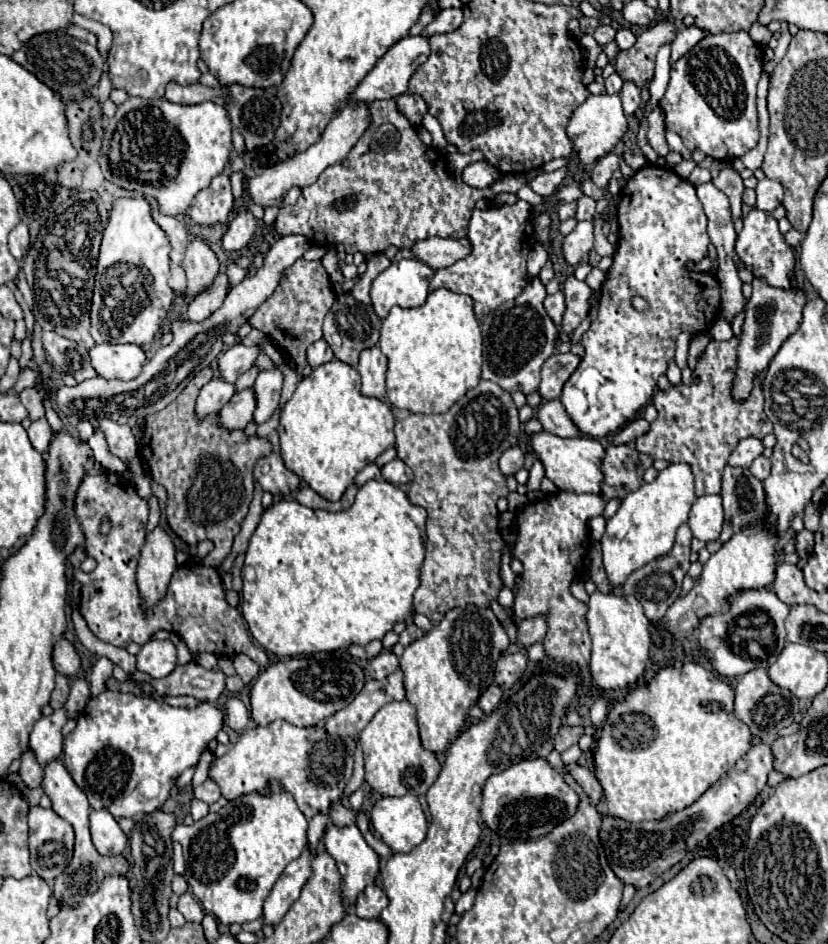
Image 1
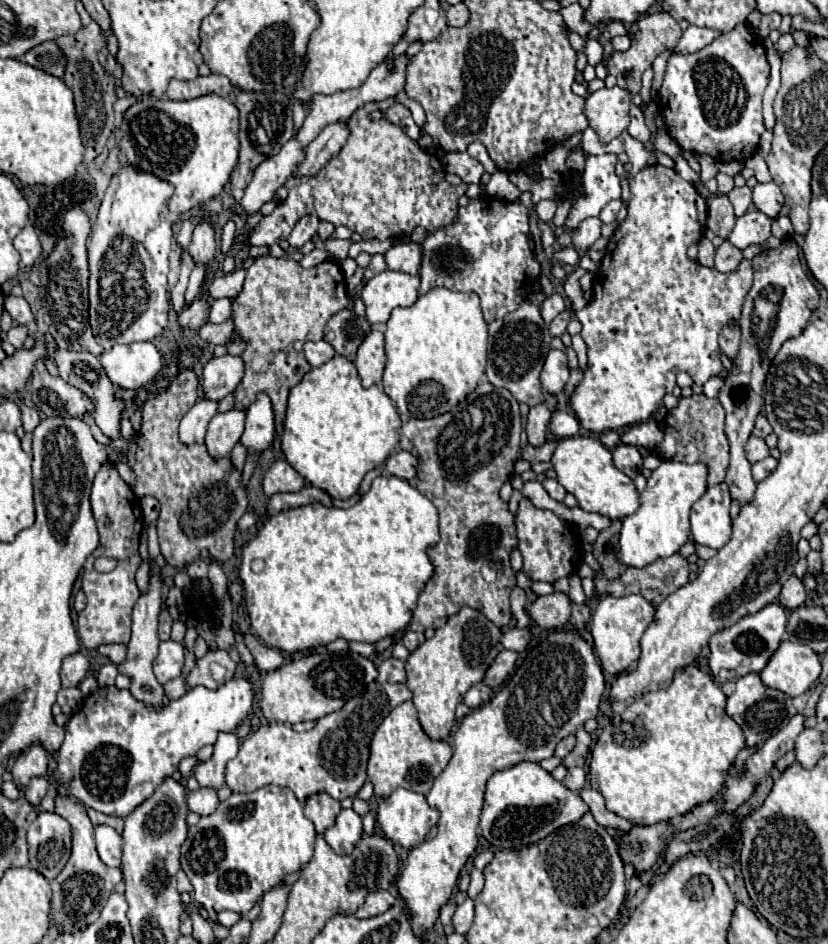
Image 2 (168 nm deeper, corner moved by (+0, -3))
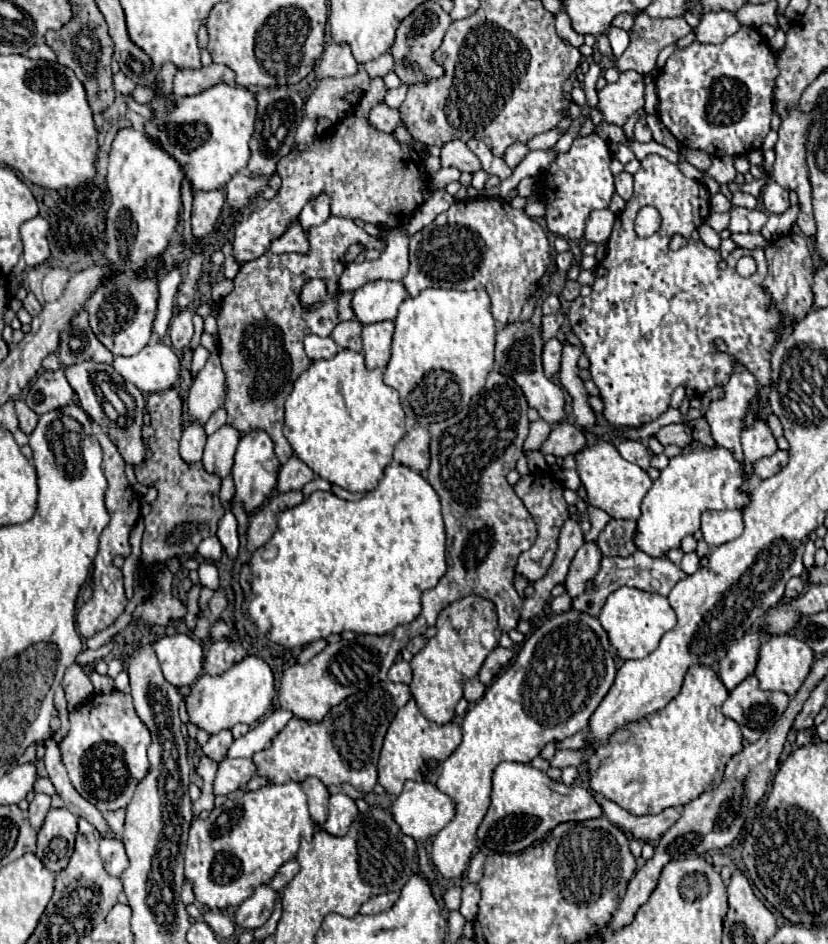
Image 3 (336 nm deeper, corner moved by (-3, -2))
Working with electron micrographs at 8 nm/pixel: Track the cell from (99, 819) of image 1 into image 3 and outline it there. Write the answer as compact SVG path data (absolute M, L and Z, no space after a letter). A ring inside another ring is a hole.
M101 838L101 858L111 876L121 876L129 864L123 842L119 838Z

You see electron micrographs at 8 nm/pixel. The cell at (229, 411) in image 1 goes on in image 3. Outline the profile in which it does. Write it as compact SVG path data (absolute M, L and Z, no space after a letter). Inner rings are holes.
M221 426L215 434L207 438L203 452L203 466L207 472L225 478L231 474L235 448L239 444L239 432L231 426Z

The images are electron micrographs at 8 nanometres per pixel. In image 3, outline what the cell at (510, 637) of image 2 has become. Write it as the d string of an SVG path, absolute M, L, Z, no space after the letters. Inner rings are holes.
M563 592L561 596L557 596L557 598L553 598L553 602L551 602L551 610L553 610L555 614L559 614L559 612L567 612L567 610L571 610L571 596L569 596L567 592Z

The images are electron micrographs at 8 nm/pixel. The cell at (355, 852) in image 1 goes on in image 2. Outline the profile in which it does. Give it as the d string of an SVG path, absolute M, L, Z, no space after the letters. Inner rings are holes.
M342 809L336 819L336 825L324 833L328 845L340 855L352 853L360 837L362 837L362 819L352 809Z

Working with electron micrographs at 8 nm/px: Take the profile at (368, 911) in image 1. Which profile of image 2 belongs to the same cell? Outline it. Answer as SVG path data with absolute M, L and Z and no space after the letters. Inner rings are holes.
M388 891L370 893L364 901L364 905L356 911L356 917L358 919L368 919L368 917L386 913L394 903L396 903L396 897L392 897L392 893L388 893Z

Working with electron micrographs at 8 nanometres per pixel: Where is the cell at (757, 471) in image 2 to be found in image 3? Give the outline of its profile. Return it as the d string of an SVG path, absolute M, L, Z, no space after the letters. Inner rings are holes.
M777 450L773 456L765 456L763 460L759 460L755 464L755 474L759 478L771 478L773 474L777 474L789 460L789 452L787 450Z

